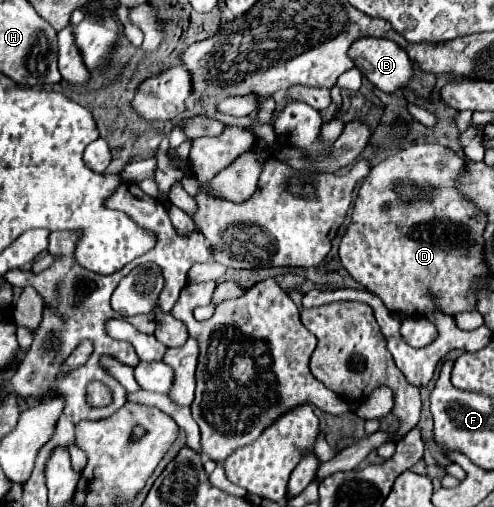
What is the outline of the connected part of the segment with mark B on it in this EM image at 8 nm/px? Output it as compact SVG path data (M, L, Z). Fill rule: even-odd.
M359 38L349 48L355 68L383 92L395 92L411 78L411 60L403 48L385 38Z

